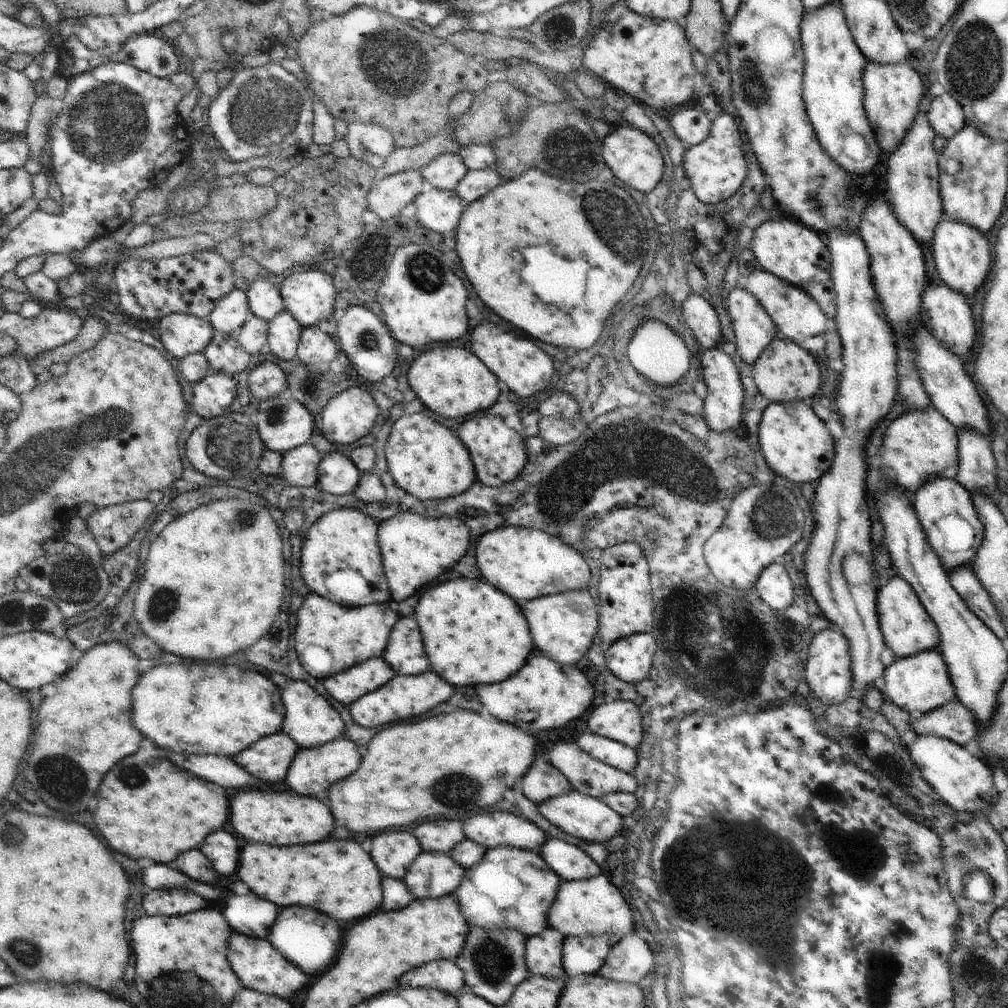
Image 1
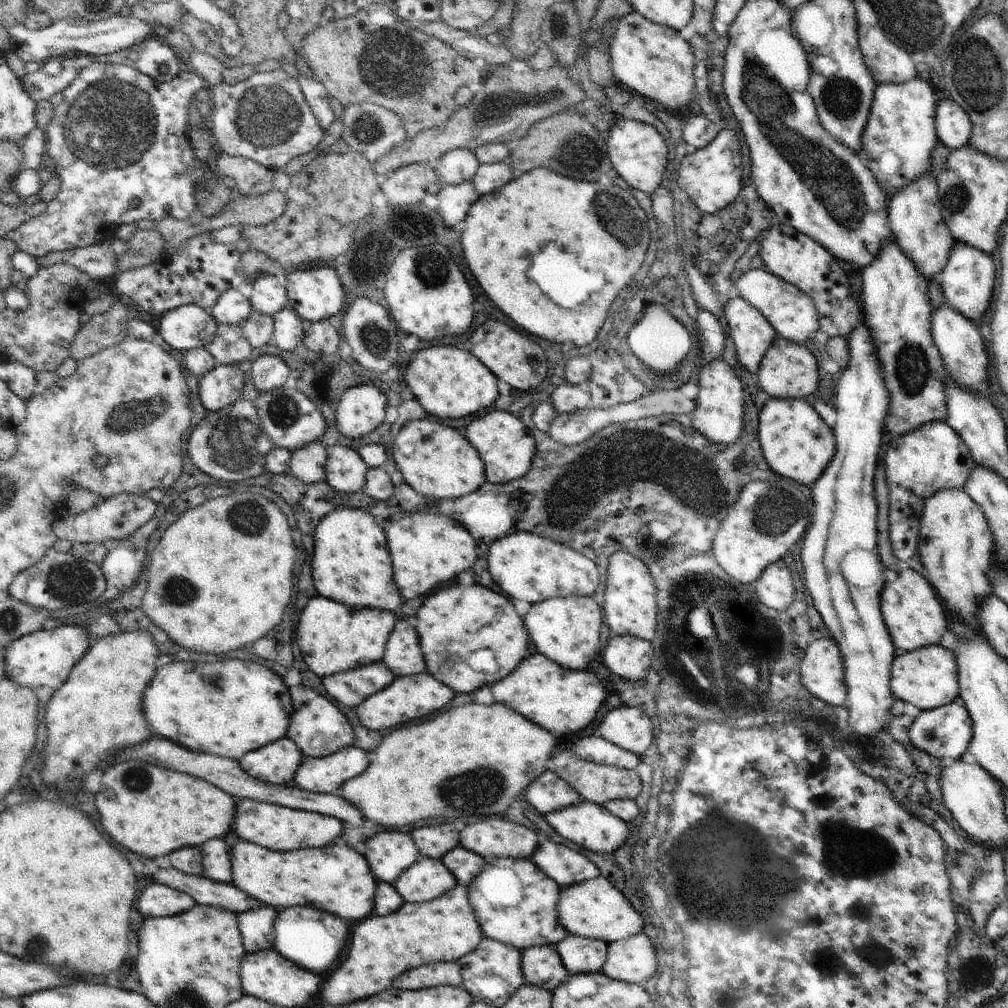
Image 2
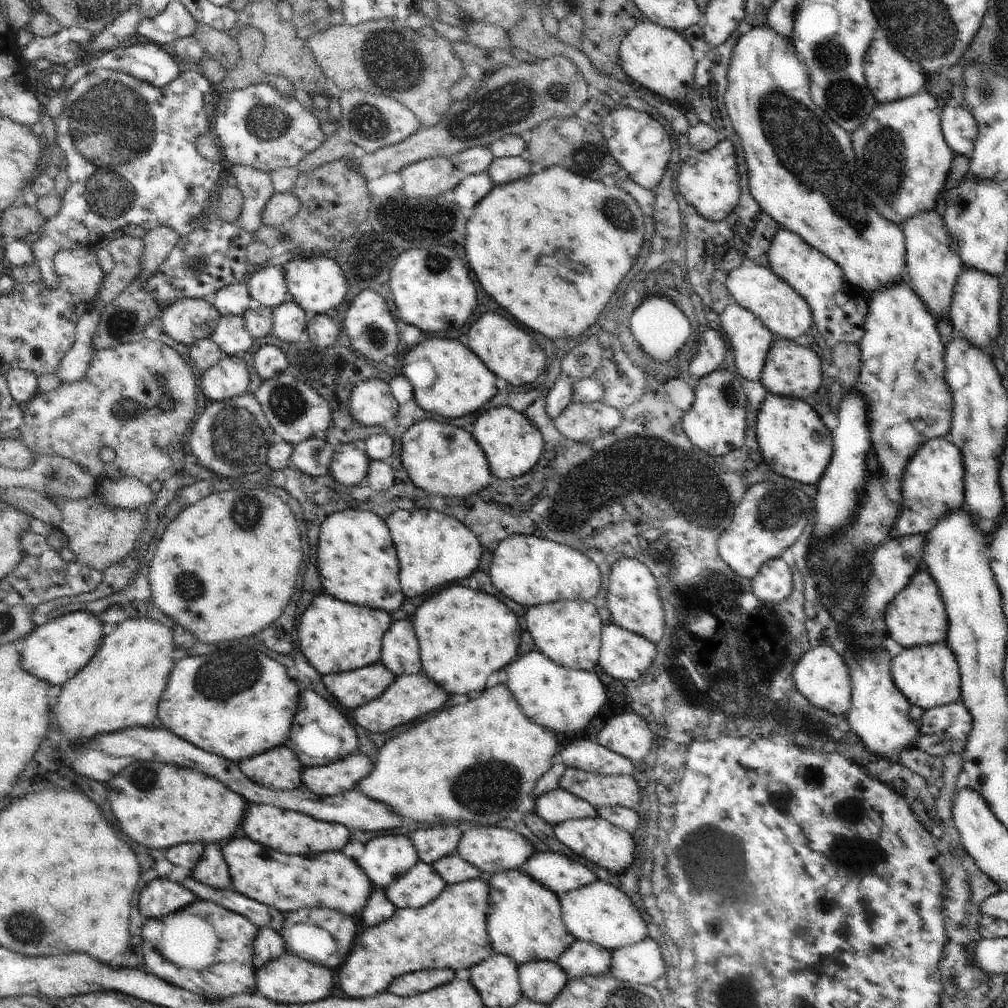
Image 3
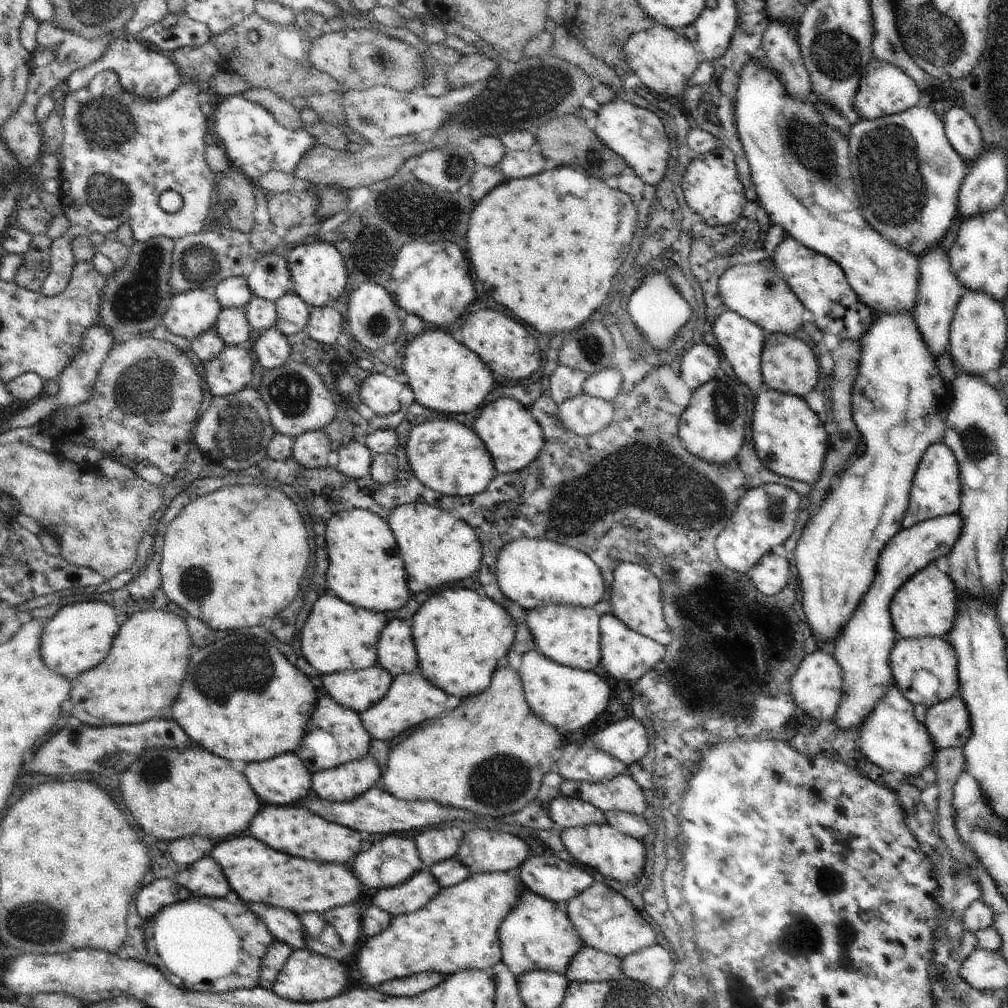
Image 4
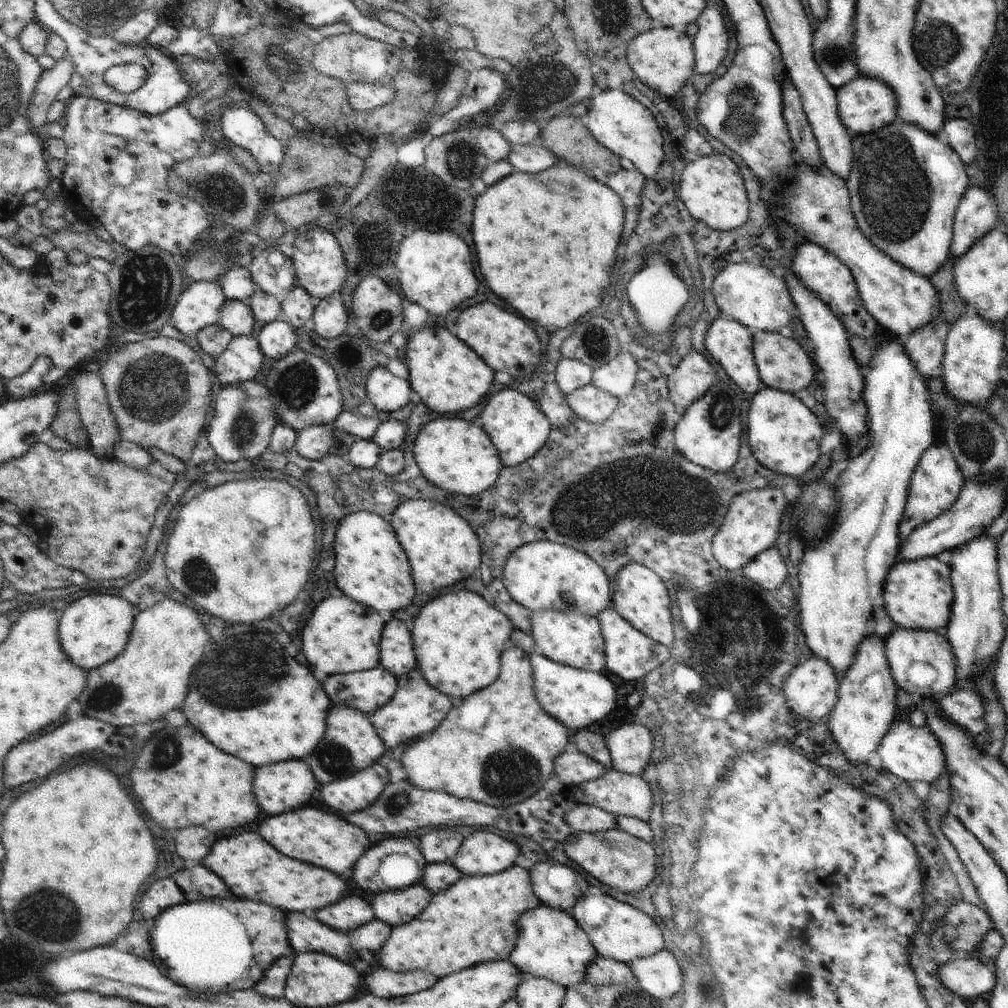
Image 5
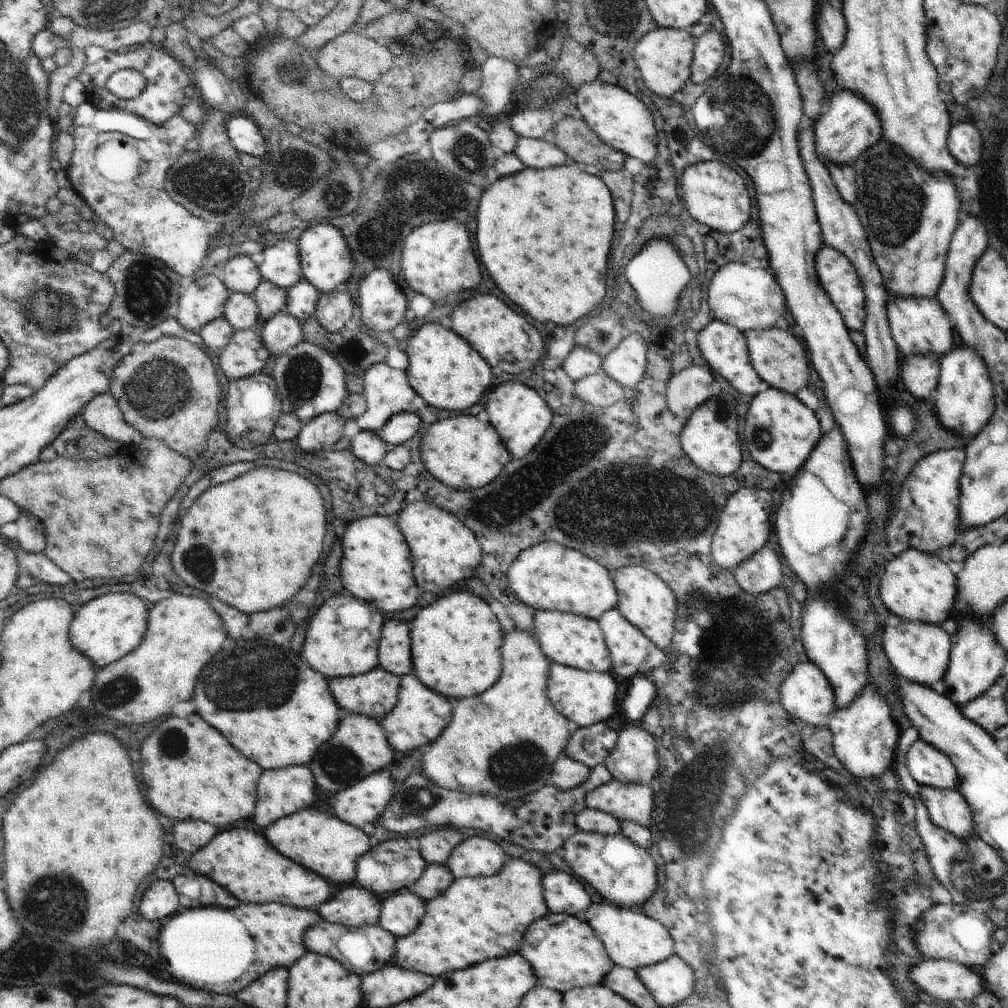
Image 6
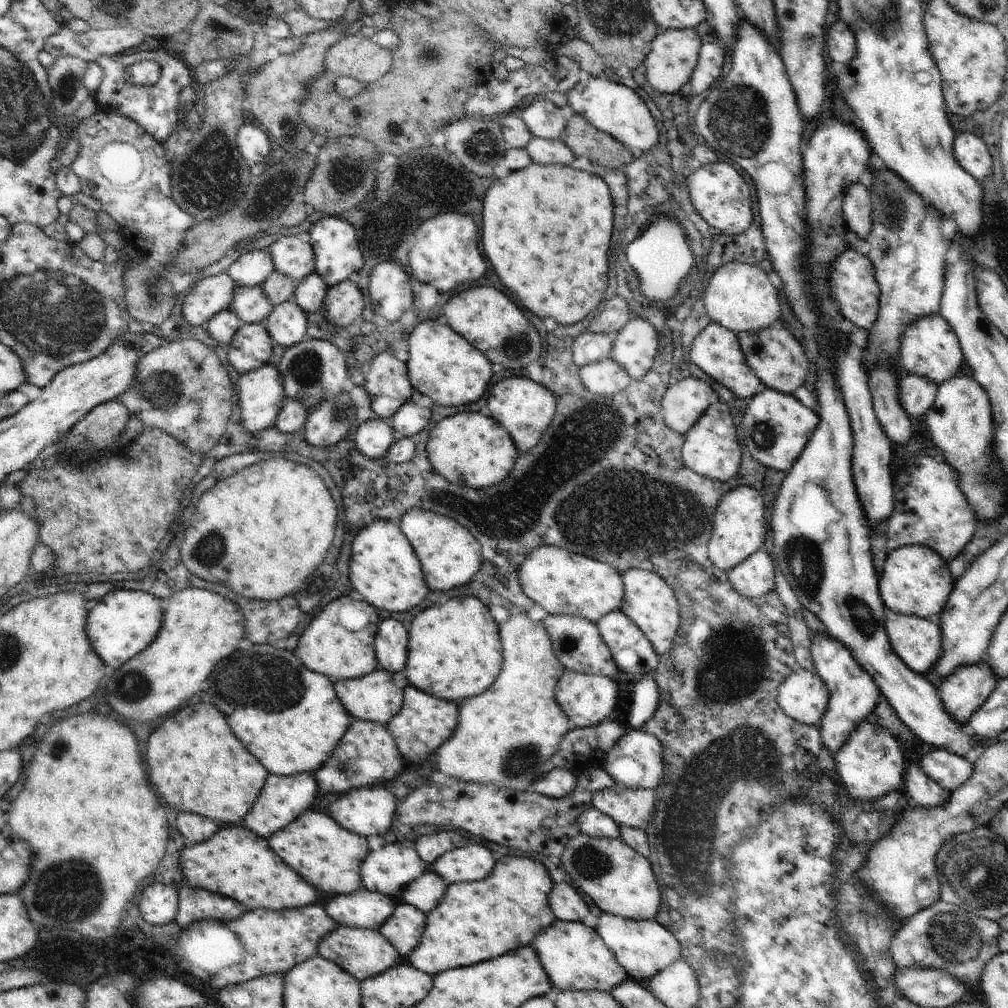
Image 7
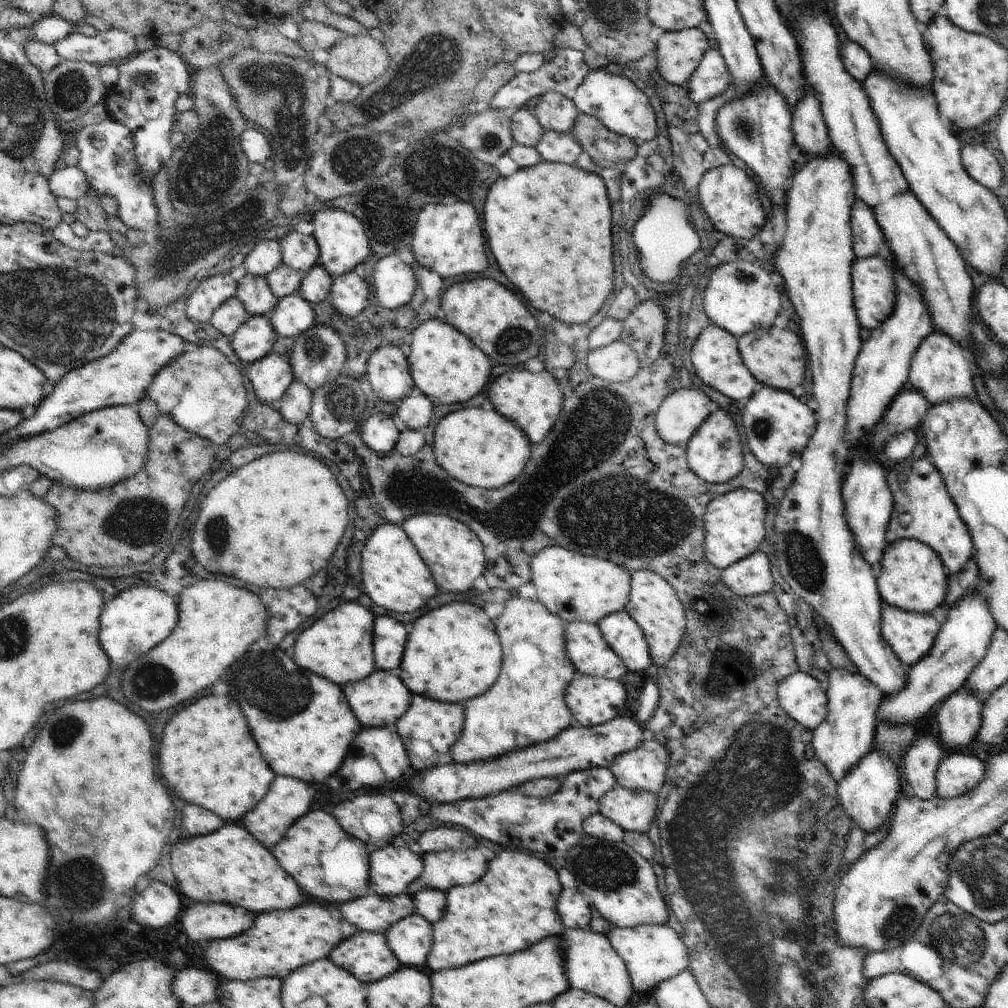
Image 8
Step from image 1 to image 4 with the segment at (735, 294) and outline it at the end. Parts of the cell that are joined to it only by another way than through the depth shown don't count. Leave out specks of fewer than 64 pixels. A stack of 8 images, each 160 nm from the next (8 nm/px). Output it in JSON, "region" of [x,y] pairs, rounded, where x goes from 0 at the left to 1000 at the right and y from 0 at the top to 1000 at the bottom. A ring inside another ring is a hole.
{"region":[[[728,309],[717,310],[706,325],[708,335],[712,338],[712,347],[716,354],[724,360],[731,375],[738,381],[739,387],[748,392],[757,380],[755,370],[755,349],[759,329],[745,317],[734,313]]]}

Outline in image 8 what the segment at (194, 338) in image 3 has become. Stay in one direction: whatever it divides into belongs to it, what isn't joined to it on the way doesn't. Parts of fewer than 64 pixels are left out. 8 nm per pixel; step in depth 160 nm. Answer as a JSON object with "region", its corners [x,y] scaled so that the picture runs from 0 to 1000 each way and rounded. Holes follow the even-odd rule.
{"region":[[[228,271],[204,276],[187,296],[183,310],[192,319],[206,319],[224,298],[234,293],[234,288],[235,280]]]}

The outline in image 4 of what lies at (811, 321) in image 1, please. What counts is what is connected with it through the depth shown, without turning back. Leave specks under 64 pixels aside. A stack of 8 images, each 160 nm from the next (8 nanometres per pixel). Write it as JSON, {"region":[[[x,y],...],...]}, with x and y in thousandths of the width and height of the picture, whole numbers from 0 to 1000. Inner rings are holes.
{"region":[[[754,261],[728,263],[723,266],[714,275],[712,288],[717,301],[724,309],[745,317],[760,332],[766,330],[786,332],[796,325],[796,320],[802,315],[799,304],[784,283],[774,273]]]}

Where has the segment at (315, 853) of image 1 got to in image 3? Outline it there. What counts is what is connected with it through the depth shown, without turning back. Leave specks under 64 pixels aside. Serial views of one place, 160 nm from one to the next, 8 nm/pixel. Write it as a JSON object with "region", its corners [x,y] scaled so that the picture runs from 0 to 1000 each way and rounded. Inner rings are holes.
{"region":[[[240,829],[228,832],[219,844],[233,883],[246,891],[274,900],[282,907],[304,900],[323,900],[349,908],[360,903],[369,886],[371,877],[365,868],[352,853],[343,850],[339,845],[325,844],[308,849],[287,848]]]}

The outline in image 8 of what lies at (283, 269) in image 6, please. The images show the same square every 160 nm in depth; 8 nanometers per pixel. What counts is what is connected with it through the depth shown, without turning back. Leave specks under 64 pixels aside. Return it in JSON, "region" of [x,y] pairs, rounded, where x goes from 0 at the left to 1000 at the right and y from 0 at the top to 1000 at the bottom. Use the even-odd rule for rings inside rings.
{"region":[[[291,227],[277,239],[277,242],[280,248],[280,262],[302,272],[314,263],[317,250],[311,233],[302,234]]]}

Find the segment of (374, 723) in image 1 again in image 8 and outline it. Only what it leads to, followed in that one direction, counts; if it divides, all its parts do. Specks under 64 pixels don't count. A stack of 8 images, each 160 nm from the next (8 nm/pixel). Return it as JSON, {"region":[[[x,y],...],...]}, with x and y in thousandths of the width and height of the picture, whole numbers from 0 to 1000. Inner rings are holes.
{"region":[[[410,688],[407,702],[393,716],[390,723],[397,730],[401,742],[405,744],[409,762],[419,764],[423,760],[423,756],[429,754],[427,760],[431,760],[433,754],[446,744],[446,740],[454,734],[454,730],[458,729],[460,716],[461,705],[459,698],[428,694],[423,690],[419,691],[417,688]]]}

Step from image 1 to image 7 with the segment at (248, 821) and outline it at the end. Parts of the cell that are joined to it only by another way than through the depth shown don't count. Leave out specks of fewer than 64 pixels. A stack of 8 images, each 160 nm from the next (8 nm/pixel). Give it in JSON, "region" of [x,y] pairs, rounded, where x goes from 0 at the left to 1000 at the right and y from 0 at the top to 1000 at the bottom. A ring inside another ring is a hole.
{"region":[[[307,802],[292,815],[273,825],[266,835],[270,843],[315,885],[344,888],[353,885],[359,879],[358,859],[367,844],[366,832],[339,821],[328,810]]]}

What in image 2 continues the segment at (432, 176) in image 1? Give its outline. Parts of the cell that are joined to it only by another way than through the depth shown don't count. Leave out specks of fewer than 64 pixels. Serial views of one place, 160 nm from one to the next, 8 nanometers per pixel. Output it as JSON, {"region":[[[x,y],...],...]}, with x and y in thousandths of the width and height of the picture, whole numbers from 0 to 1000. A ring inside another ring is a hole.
{"region":[[[450,148],[439,153],[430,164],[438,181],[453,184],[468,179],[477,161],[466,148]]]}

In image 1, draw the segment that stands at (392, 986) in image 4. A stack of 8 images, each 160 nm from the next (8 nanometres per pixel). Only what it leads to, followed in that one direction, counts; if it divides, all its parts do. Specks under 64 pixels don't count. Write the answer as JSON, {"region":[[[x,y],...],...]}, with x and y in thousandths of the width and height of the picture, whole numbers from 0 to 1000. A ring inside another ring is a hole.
{"region":[[[433,951],[398,968],[401,980],[435,981],[454,988],[462,979],[460,963],[446,951]]]}

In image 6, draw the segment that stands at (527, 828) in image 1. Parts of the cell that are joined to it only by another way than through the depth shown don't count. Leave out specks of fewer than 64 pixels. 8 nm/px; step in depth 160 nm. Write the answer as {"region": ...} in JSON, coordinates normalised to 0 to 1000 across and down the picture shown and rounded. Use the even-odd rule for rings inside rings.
{"region":[[[479,830],[459,833],[446,846],[442,859],[451,872],[492,868],[507,852],[496,838]]]}

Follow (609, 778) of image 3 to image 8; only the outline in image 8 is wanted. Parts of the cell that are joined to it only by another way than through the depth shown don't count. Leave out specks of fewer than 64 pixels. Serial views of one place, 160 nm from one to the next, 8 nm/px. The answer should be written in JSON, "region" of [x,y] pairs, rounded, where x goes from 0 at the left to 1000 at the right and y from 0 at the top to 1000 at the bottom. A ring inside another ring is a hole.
{"region":[[[611,778],[593,796],[594,807],[619,824],[642,827],[653,808],[652,789]]]}

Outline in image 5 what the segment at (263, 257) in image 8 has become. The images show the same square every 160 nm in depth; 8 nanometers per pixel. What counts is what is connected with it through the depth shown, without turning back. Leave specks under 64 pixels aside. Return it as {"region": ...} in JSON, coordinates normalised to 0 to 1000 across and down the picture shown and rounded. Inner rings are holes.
{"region":[[[229,264],[216,276],[225,297],[245,299],[255,289],[247,265]]]}

